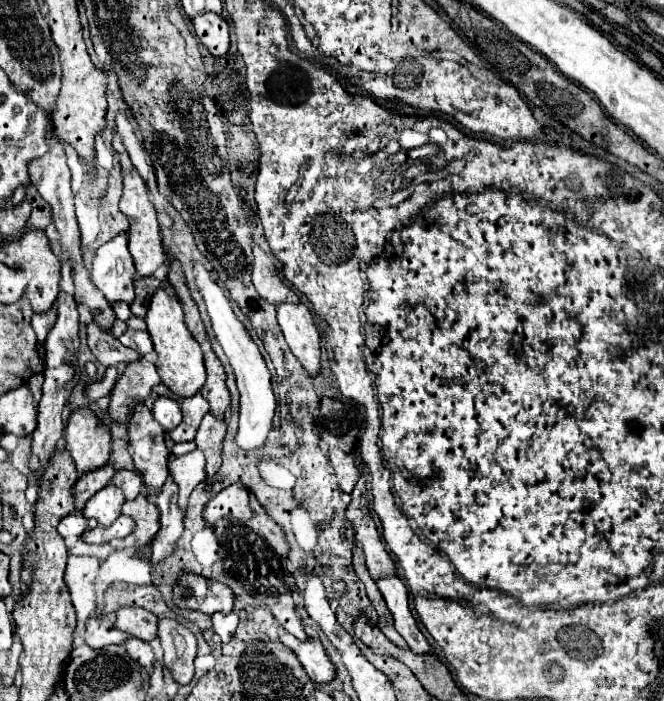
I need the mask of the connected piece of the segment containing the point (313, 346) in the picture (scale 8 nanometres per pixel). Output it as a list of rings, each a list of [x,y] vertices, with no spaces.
[[[278,304],[278,324],[284,338],[310,376],[320,368],[320,336],[310,310],[304,304]]]

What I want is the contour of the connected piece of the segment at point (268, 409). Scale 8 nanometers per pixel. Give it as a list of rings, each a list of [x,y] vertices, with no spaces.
[[[194,262],[194,282],[196,282],[198,292],[204,298],[216,340],[220,342],[224,354],[228,356],[228,362],[230,362],[234,376],[236,376],[236,386],[240,392],[240,426],[238,426],[238,434],[236,434],[236,444],[244,452],[252,452],[252,450],[268,444],[268,434],[272,430],[272,418],[274,418],[276,402],[274,402],[274,394],[270,388],[270,372],[266,368],[266,362],[264,362],[256,342],[252,340],[250,332],[236,318],[224,290],[210,278],[210,272],[204,268],[202,262]]]

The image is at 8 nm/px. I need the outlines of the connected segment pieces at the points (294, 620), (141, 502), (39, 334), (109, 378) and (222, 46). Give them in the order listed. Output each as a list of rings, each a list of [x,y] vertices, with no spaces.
[[[232,484],[216,494],[202,512],[204,522],[214,530],[218,544],[224,550],[224,570],[232,578],[236,578],[246,590],[264,606],[270,608],[278,624],[294,634],[300,640],[306,640],[306,632],[302,620],[294,612],[292,600],[292,582],[286,576],[282,560],[288,556],[288,544],[282,528],[268,518],[264,508],[258,504],[256,496],[244,484]]]
[[[138,496],[136,500],[132,502],[124,502],[122,506],[122,514],[130,516],[134,522],[136,522],[136,530],[122,542],[114,542],[112,546],[114,548],[130,548],[130,546],[144,546],[144,544],[150,544],[160,528],[160,522],[158,522],[158,508],[156,504],[148,502],[146,496]]]
[[[50,308],[50,310],[44,312],[44,314],[34,314],[34,316],[32,316],[32,328],[34,328],[36,338],[38,338],[40,344],[44,344],[50,328],[52,328],[52,324],[54,324],[54,320],[56,320],[56,308]]]
[[[108,368],[102,380],[94,380],[94,382],[86,384],[86,388],[84,388],[84,396],[86,396],[90,402],[100,400],[102,396],[106,396],[106,394],[110,392],[112,384],[116,382],[116,376],[118,376],[118,370],[116,370],[116,368]]]
[[[204,12],[194,16],[192,24],[194,24],[196,36],[210,50],[212,56],[222,56],[228,50],[230,30],[228,30],[228,22],[222,16]]]

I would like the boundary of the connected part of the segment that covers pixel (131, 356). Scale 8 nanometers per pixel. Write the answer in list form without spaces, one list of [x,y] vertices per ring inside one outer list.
[[[94,322],[88,324],[88,346],[94,352],[94,356],[98,358],[98,362],[104,364],[106,368],[118,366],[118,364],[132,364],[142,358],[138,352],[124,348],[116,338],[108,336]]]

